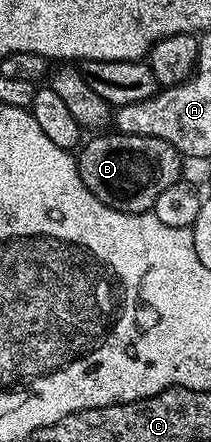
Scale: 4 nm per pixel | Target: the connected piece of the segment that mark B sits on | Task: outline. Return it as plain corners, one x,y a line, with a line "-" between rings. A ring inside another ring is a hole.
110,133
95,134
81,144
76,155
78,178
84,181
87,192
97,202
124,213
141,215
149,212
156,197
160,197
160,193
168,189
168,185
183,178
183,155
175,147
168,145
168,141
160,141
160,137
106,134

